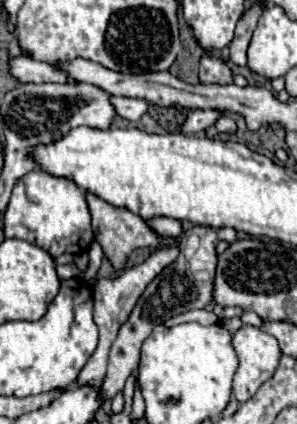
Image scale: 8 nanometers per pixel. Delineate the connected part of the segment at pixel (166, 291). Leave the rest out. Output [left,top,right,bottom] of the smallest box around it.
[100,226,218,400]

